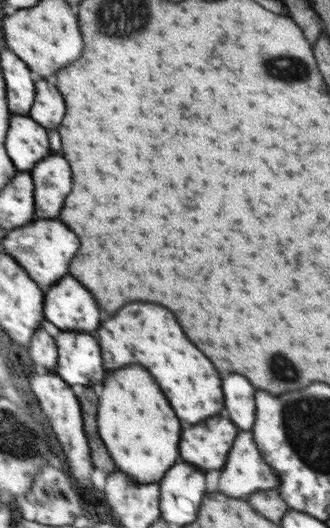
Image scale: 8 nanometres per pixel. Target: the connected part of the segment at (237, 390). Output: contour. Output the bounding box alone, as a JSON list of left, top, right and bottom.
[226,374,254,430]

